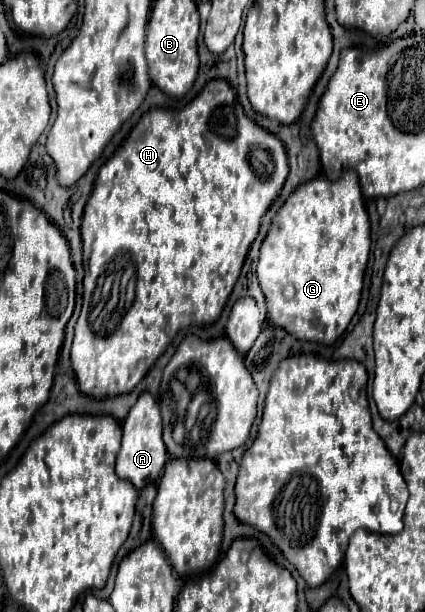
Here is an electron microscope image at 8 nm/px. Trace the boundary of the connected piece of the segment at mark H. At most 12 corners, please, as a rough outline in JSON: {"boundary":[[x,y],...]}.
{"boundary":[[225,79],[151,109],[81,221],[81,393],[219,319],[287,175]]}

